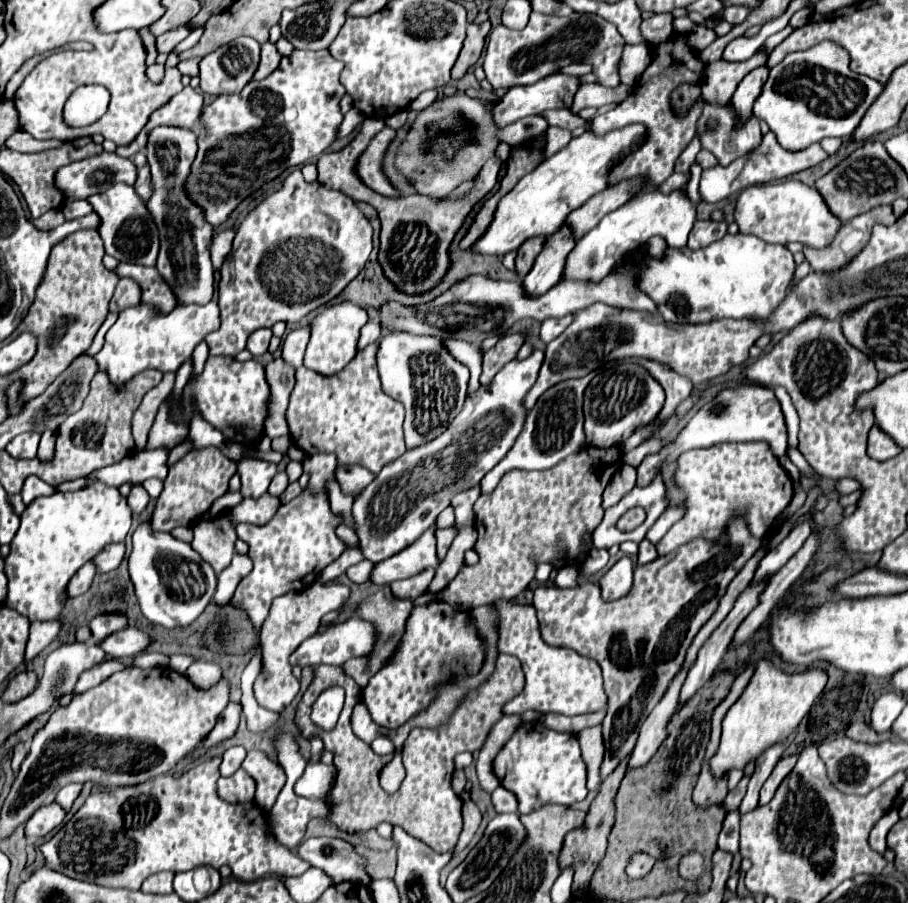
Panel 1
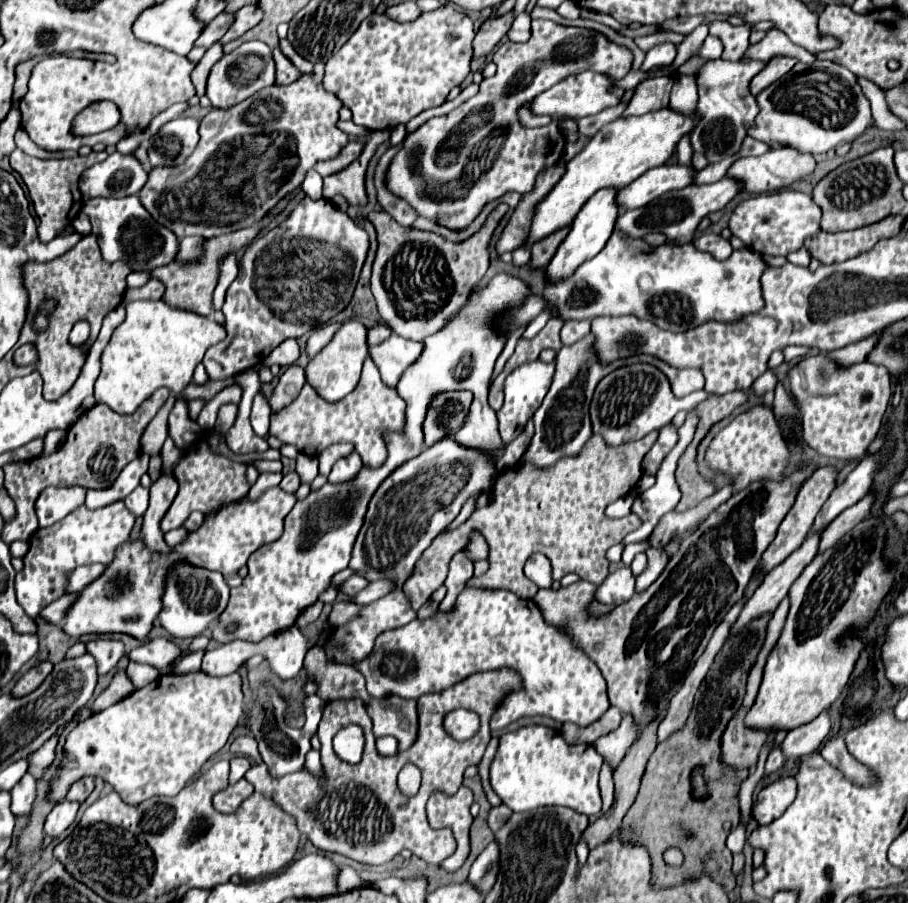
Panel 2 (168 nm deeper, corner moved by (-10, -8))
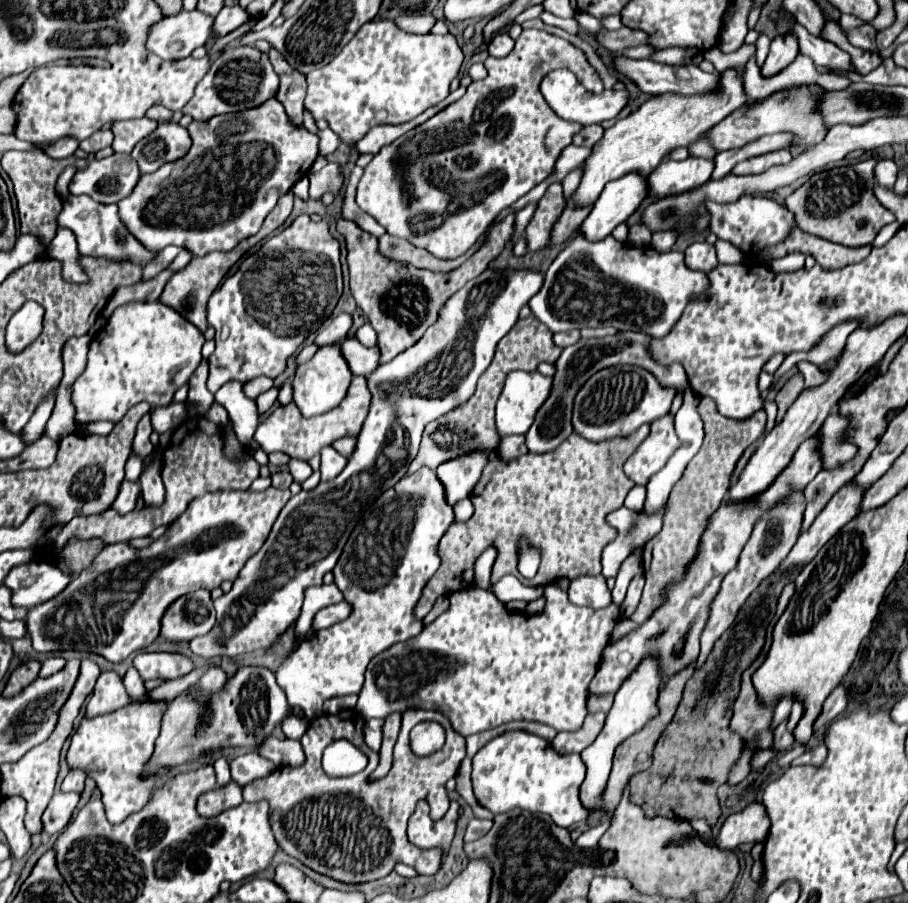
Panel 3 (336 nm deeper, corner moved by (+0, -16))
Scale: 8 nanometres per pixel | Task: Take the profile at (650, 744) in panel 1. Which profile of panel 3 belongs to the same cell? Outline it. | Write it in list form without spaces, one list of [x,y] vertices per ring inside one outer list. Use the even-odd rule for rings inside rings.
[[[798,492],[788,502],[778,504],[778,508],[770,510],[754,526],[754,532],[752,532],[748,544],[744,546],[744,550],[740,554],[738,566],[732,572],[726,574],[726,578],[722,582],[722,588],[720,588],[716,600],[714,600],[714,606],[710,608],[710,618],[708,618],[708,624],[706,624],[706,628],[702,632],[702,638],[700,638],[702,650],[700,650],[700,656],[696,660],[696,670],[702,666],[702,662],[706,662],[706,656],[712,652],[718,636],[722,636],[722,632],[726,632],[726,628],[730,628],[730,624],[734,622],[734,616],[738,614],[738,610],[742,608],[742,604],[746,602],[746,598],[760,586],[762,580],[766,580],[778,568],[778,564],[792,550],[792,544],[796,542],[798,532],[800,532],[800,520],[802,520],[802,508],[804,508],[804,504],[806,502],[802,500],[802,492]]]

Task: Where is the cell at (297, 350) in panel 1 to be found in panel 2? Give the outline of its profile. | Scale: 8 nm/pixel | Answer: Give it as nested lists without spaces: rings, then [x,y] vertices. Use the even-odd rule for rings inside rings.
[[[334,322],[334,324],[326,324],[322,328],[318,328],[310,338],[308,338],[308,356],[314,358],[330,340],[332,336],[336,334],[336,330],[340,328],[340,322]]]

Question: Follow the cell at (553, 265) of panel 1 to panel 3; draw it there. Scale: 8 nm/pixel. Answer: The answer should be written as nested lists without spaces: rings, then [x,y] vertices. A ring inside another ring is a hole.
[[[624,176],[622,180],[606,184],[600,198],[594,202],[592,212],[582,222],[580,234],[590,242],[604,240],[620,222],[628,220],[644,198],[646,178],[642,176]]]

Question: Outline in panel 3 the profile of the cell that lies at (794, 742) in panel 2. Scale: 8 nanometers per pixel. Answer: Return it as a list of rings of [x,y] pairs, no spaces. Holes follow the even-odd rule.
[[[840,684],[840,686],[834,688],[834,692],[826,698],[826,702],[824,702],[824,706],[822,706],[822,712],[820,712],[820,716],[816,718],[816,722],[814,722],[814,730],[822,728],[822,726],[828,726],[828,724],[846,708],[846,704],[848,704],[848,696],[846,696],[844,686]]]

